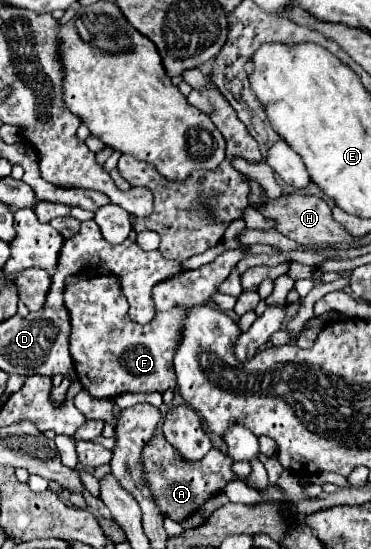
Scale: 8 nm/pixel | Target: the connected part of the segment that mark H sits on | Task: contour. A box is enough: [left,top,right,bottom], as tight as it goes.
[261,194,351,244]

